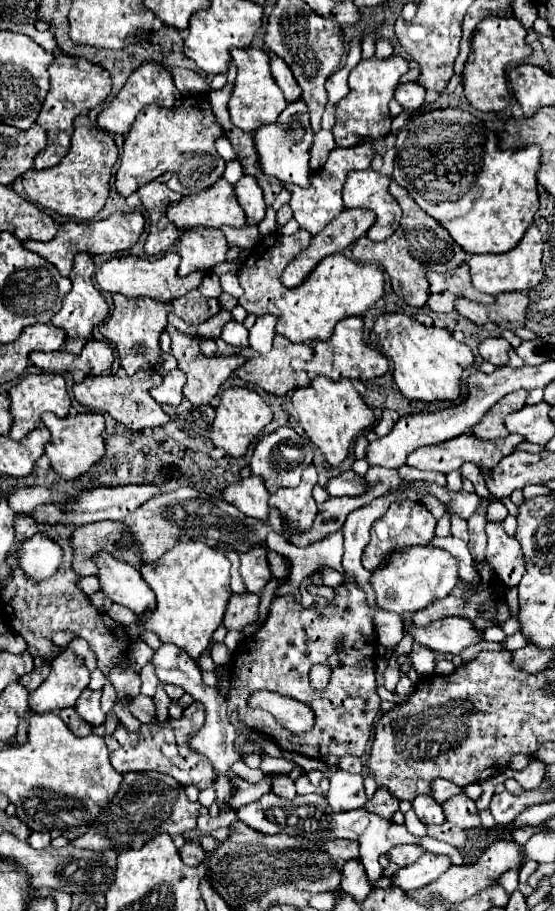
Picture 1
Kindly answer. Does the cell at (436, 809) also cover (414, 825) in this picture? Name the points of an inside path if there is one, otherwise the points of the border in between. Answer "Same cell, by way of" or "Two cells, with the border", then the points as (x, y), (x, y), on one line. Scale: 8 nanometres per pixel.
Two cells, with the border (412, 809), (414, 809), (414, 812), (416, 812), (416, 816), (418, 816), (418, 818), (420, 818), (420, 820), (422, 820), (424, 824), (428, 825)

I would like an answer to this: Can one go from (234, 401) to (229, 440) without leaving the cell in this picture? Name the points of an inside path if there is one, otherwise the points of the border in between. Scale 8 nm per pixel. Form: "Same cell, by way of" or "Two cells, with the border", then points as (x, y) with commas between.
Same cell, by way of (231, 421)

